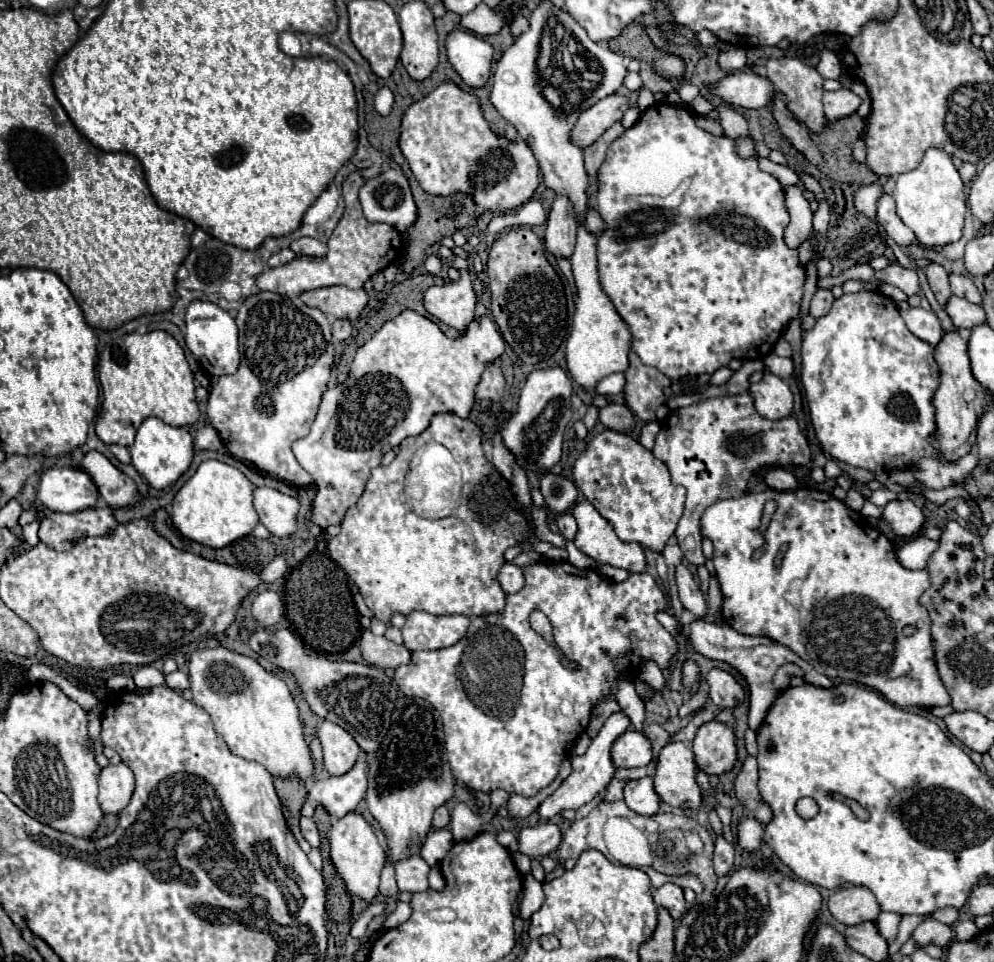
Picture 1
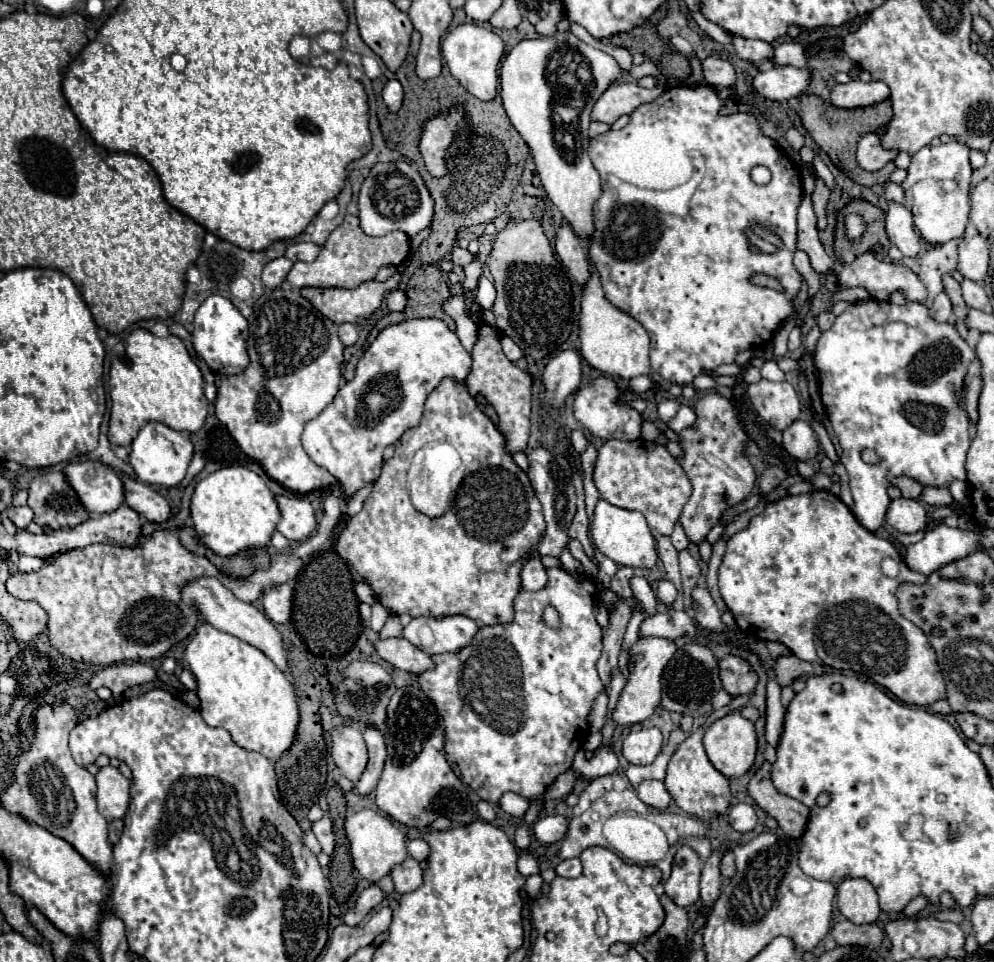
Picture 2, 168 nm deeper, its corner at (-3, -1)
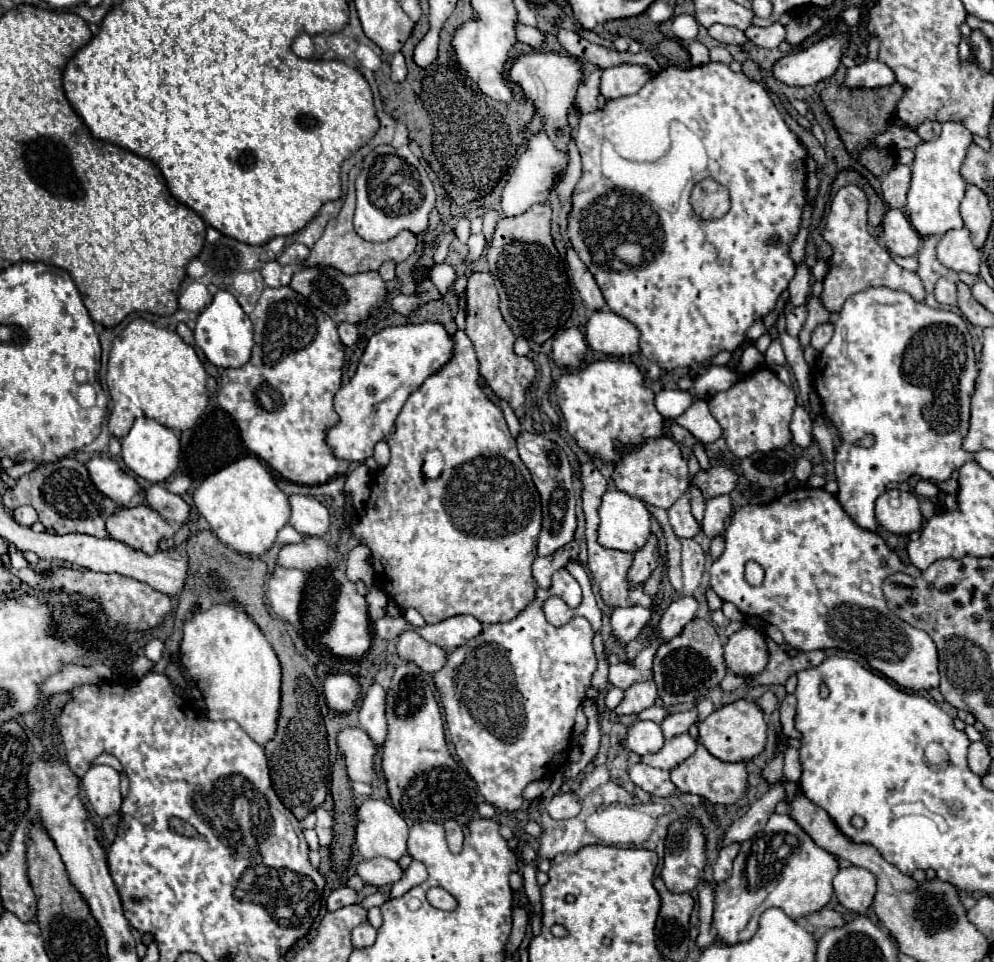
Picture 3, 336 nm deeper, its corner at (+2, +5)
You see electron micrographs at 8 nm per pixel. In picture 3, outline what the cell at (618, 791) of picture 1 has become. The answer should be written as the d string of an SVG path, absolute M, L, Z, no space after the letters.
M695 709L669 715L669 717L661 723L661 729L665 729L665 739L673 739L673 737L677 737L677 735L687 733L687 729L695 723L695 719L697 719L697 711L695 711Z

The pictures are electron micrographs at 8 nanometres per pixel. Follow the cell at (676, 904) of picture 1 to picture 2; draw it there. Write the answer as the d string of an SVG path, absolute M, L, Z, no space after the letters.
M680 845L674 863L672 863L672 875L664 883L666 895L680 907L690 907L700 899L700 873L702 873L704 861L698 857L698 853L688 847Z

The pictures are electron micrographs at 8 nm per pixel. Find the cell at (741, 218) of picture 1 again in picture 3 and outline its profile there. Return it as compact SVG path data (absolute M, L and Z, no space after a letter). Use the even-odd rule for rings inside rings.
M707 63L691 69L667 67L665 71L651 77L637 95L607 101L603 111L583 115L577 127L575 143L583 161L583 177L573 191L569 237L573 249L593 273L609 309L629 319L641 331L641 355L645 349L645 357L651 363L657 363L661 369L669 371L693 367L693 363L707 363L719 351L733 353L743 343L745 331L757 319L763 319L775 309L779 295L787 289L795 275L795 263L789 255L789 247L799 231L801 211L805 205L803 195L807 153L797 135L785 125L767 89L747 79L743 73L733 73L725 63ZM655 125L671 125L671 149L663 165L671 165L671 155L683 155L677 161L677 175L683 171L683 167L691 167L691 179L683 187L677 211L669 213L651 199L645 201L633 193L633 211L619 207L619 217L613 217L613 223L601 219L601 211L591 209L598 197L621 190L623 185L627 189L639 189L639 167L659 165L659 161L641 163L639 157L639 129L643 129L643 137L647 137ZM706 178L715 179L729 189L731 209L721 219L705 221L693 213L691 192L699 181ZM623 217L627 217L629 222L642 221L639 229L619 229L619 221L623 221ZM603 223L609 225L613 233L603 233Z

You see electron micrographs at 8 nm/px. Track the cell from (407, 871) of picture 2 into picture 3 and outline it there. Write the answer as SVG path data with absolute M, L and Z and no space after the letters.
M375 857L371 861L357 863L357 875L361 875L367 885L375 885L375 887L393 885L403 877L403 873L405 869L397 861L385 857Z

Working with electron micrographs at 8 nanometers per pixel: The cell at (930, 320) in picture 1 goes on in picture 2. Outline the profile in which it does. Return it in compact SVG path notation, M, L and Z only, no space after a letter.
M940 293L940 295L934 299L934 303L932 303L932 307L930 307L930 313L932 313L932 317L934 317L936 321L940 321L940 323L948 321L948 317L952 315L952 303L950 303L950 299L948 299L946 293Z

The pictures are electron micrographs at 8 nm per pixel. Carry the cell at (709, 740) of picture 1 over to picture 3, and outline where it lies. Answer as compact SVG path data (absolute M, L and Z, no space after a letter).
M745 699L733 701L717 711L713 711L701 725L699 725L699 739L705 745L705 749L725 761L725 763L739 763L739 761L751 761L753 757L757 757L763 747L765 747L765 719L761 709Z

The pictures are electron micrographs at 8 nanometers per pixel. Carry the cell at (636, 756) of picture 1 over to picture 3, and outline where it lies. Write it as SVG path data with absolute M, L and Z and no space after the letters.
M637 721L627 729L627 735L621 741L621 747L637 753L639 757L657 753L663 747L661 727L653 721Z

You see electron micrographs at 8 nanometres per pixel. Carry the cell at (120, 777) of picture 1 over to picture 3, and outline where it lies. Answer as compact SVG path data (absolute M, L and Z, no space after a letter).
M95 765L83 775L83 789L99 817L109 817L121 807L119 773L109 765Z

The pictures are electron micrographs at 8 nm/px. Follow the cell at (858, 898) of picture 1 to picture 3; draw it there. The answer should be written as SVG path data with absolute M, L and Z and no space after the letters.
M845 867L835 875L833 889L845 909L865 915L873 903L875 875L863 867Z

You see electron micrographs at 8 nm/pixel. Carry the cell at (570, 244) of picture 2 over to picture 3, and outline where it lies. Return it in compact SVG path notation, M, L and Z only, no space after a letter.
M567 249L567 265L571 269L571 277L575 281L575 287L585 303L587 309L595 311L595 309L603 309L605 307L605 301L603 301L603 295L591 275L591 271L585 267L585 263L579 259L579 255L573 251L573 249Z

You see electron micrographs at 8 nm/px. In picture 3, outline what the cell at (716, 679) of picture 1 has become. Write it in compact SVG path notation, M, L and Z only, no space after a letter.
M749 625L733 633L725 643L723 651L727 669L745 679L759 675L767 665L765 635Z

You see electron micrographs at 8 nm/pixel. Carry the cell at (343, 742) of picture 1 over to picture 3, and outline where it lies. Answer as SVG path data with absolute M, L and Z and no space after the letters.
M357 727L341 729L337 735L337 747L345 759L351 781L371 783L375 779L373 759L377 749L367 737L367 733L363 733L363 729L357 729Z

